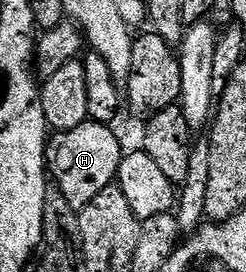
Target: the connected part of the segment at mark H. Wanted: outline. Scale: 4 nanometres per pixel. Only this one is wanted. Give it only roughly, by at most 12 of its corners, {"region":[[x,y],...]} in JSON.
{"region":[[106,123],[50,136],[47,169],[81,212],[112,186],[125,148]]}

